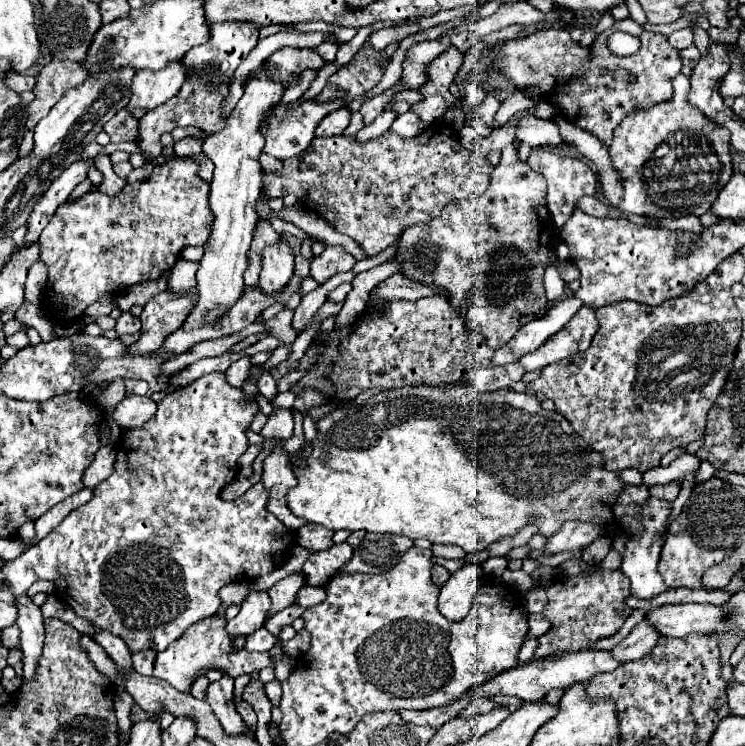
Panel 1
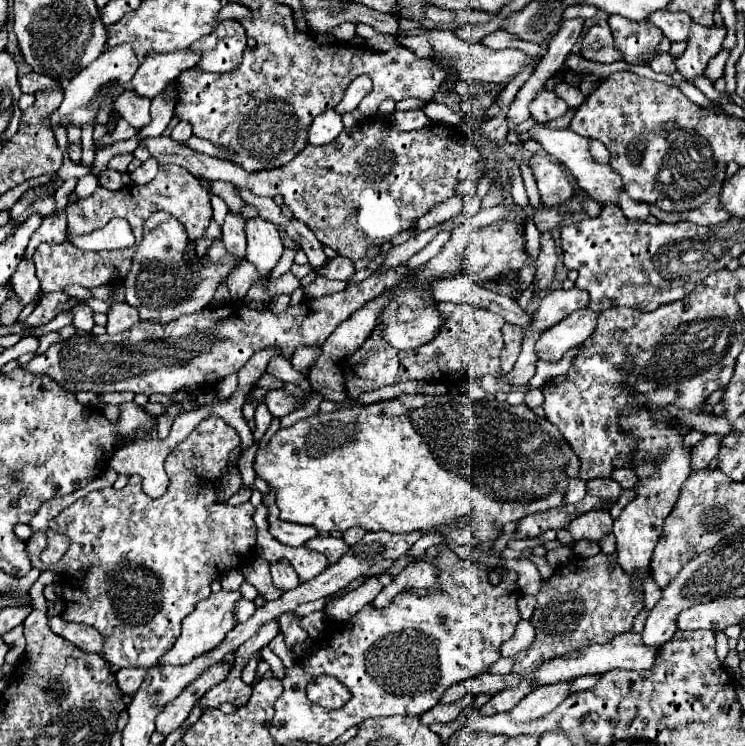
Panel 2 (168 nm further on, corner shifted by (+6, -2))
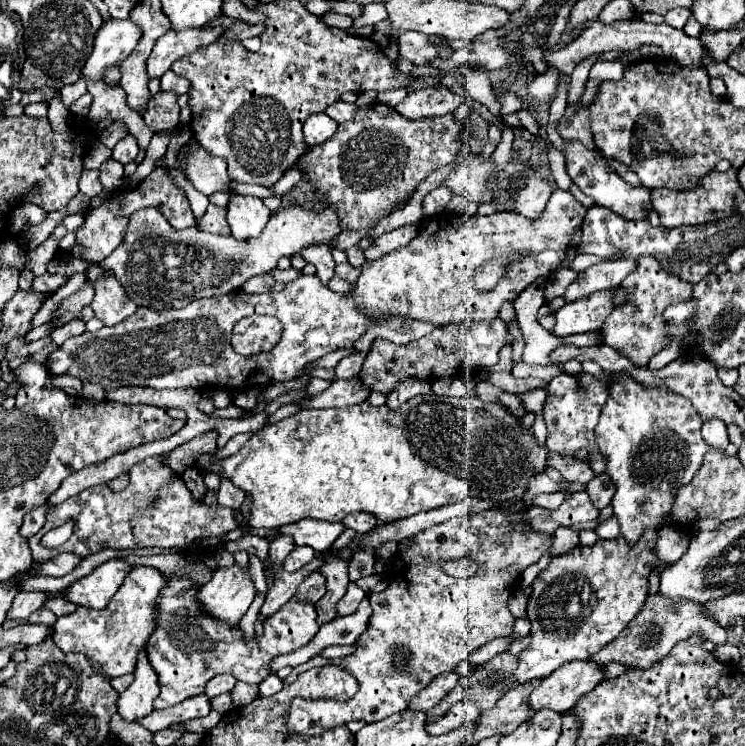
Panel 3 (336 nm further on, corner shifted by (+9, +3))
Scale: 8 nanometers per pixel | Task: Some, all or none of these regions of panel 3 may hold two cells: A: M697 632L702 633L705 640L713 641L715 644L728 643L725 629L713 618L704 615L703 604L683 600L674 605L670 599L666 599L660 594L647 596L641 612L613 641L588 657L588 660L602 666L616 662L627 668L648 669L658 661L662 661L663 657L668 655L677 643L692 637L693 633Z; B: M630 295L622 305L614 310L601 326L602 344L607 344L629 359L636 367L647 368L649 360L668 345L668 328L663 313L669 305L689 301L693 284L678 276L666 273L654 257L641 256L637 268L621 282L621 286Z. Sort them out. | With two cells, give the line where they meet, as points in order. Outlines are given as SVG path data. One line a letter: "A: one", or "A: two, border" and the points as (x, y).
A: one
B: one

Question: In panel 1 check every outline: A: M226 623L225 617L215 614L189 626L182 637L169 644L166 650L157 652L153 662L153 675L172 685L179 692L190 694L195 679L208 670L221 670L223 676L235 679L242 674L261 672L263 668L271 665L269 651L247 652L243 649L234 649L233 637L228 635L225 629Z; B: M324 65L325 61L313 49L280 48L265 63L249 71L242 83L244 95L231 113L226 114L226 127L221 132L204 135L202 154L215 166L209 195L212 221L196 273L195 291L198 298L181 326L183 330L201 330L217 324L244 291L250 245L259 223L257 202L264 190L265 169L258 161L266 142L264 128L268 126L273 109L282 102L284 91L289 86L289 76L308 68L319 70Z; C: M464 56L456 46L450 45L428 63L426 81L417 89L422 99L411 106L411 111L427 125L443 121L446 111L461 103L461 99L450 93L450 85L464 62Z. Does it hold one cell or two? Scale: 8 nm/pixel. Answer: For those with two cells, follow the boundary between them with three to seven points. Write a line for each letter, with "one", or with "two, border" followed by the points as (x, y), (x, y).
A: one
B: two, border (265, 62), (270, 76), (280, 80), (285, 87)
C: one

